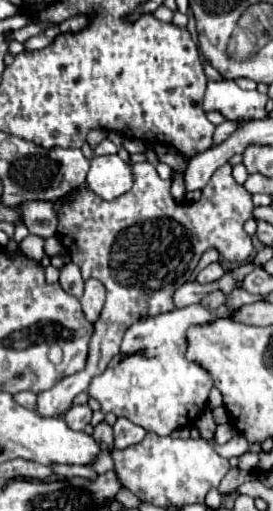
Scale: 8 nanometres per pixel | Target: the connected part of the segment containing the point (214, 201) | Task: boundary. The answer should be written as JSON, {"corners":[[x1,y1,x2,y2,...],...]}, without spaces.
{"corners":[[151,163,133,165,135,183,133,183,131,191,127,191,125,195,121,195,115,201,103,201,87,187,73,189,73,191,83,191,83,195,79,195,79,199,75,199,75,203,67,203,67,207,63,207,63,211,59,211,57,235,59,235,59,241,63,243,63,247,69,251,71,261,75,265,79,265,84,281,95,277,105,285,107,301,105,301,99,321,95,323,93,337,89,341,87,367,75,375,61,379,55,387,41,391,37,395,39,415,51,417,51,415,63,415,65,411,69,411,73,405,73,399,79,393,87,391,91,379,95,375,101,375,107,369,109,361,119,353,121,339,123,339,127,327,131,327,131,323,143,319,143,315,161,315,161,313,173,311,175,305,171,303,171,295,175,293,175,287,181,287,191,277,201,255,207,249,215,247,221,257,225,257,227,261,237,263,237,265,245,263,251,257,253,245,251,245,251,237,245,233,243,225,247,219,253,217,253,207,255,207,253,195,233,179,231,171,233,171,231,163,225,163,223,167,219,167,213,173,213,177,209,179,207,187,203,189,201,199,195,203,193,201,177,203,169,193,171,181,163,181]]}

